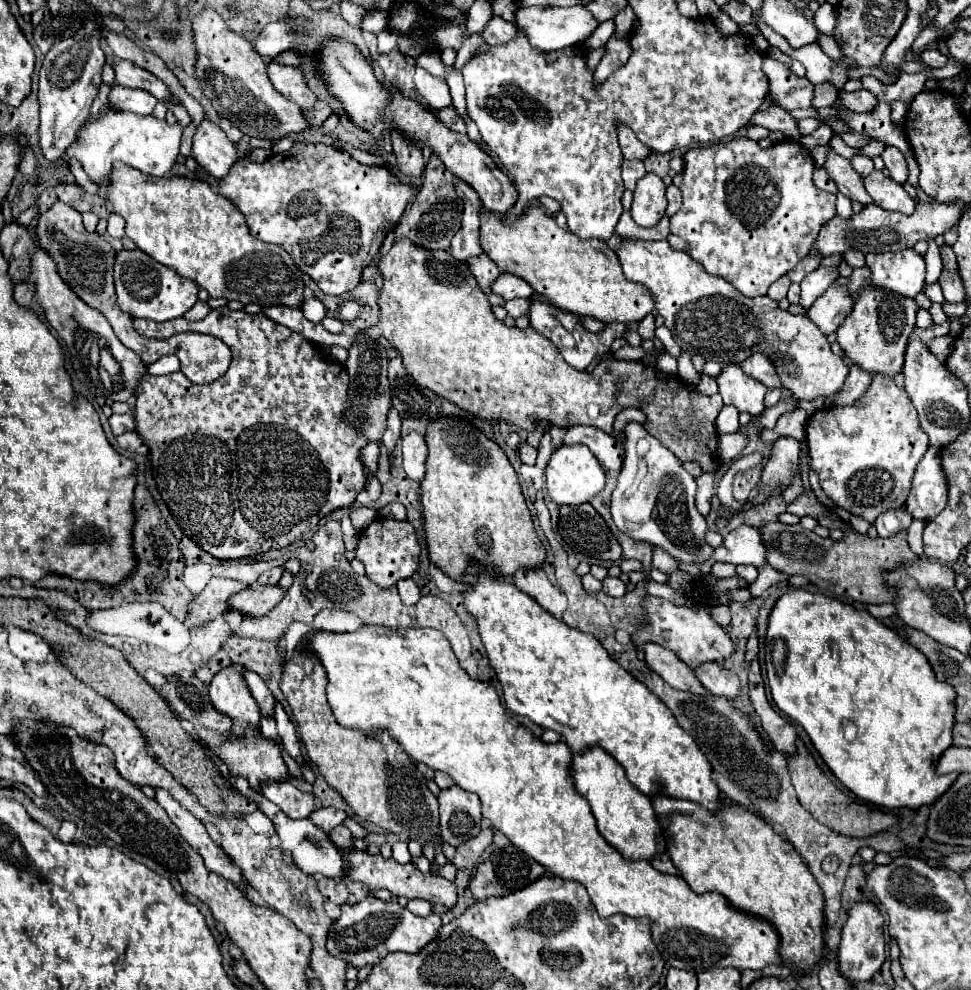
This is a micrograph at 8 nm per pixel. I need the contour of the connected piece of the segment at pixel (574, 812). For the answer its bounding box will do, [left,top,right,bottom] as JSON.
[308,626,782,972]

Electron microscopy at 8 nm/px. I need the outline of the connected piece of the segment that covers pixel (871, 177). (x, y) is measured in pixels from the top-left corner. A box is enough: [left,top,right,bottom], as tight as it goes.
[864,170,916,214]

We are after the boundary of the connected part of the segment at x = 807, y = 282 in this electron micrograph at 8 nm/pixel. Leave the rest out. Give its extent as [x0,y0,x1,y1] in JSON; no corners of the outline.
[802,268,838,308]

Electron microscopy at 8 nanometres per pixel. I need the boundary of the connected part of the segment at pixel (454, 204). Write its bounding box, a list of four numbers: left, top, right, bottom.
[394,154,462,250]

